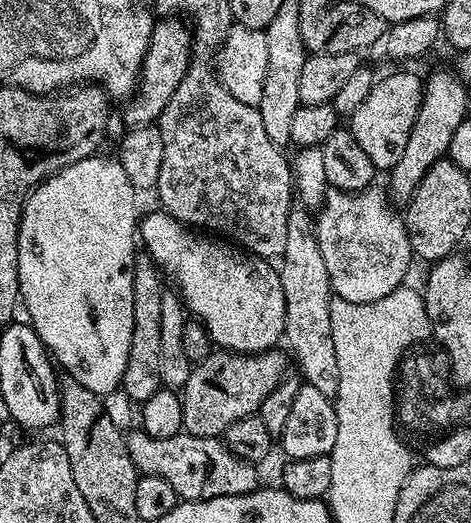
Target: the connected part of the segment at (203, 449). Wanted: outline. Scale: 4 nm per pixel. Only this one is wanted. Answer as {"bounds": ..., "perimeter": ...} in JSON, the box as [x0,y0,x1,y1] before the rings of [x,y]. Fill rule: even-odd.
{"bounds":[125,428,258,502],"perimeter":[[[133,428],[128,431],[125,443],[138,471],[167,480],[182,502],[211,500],[219,496],[243,496],[258,489],[258,467],[232,454],[221,438],[191,436],[184,432],[155,438],[145,430]]]}

